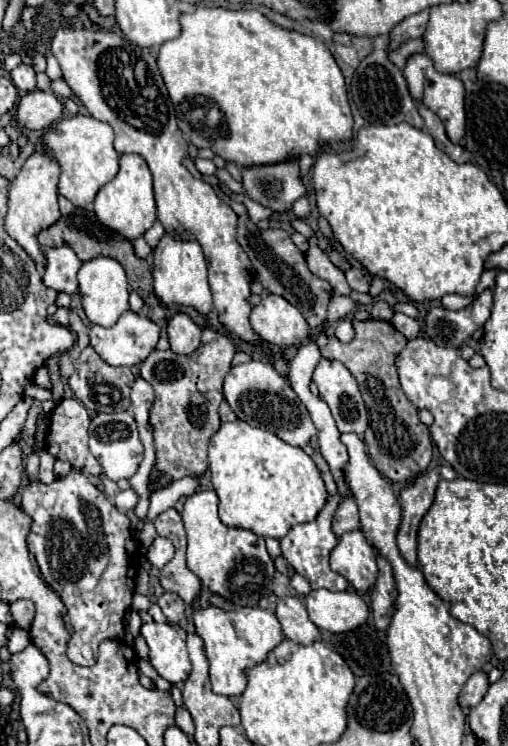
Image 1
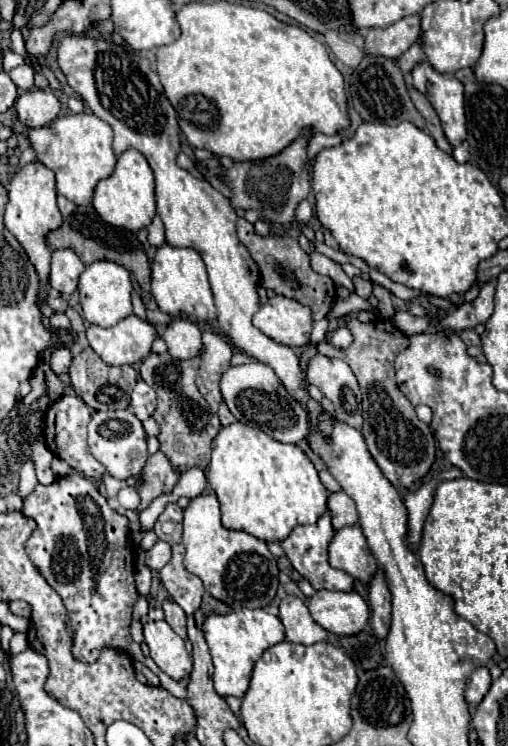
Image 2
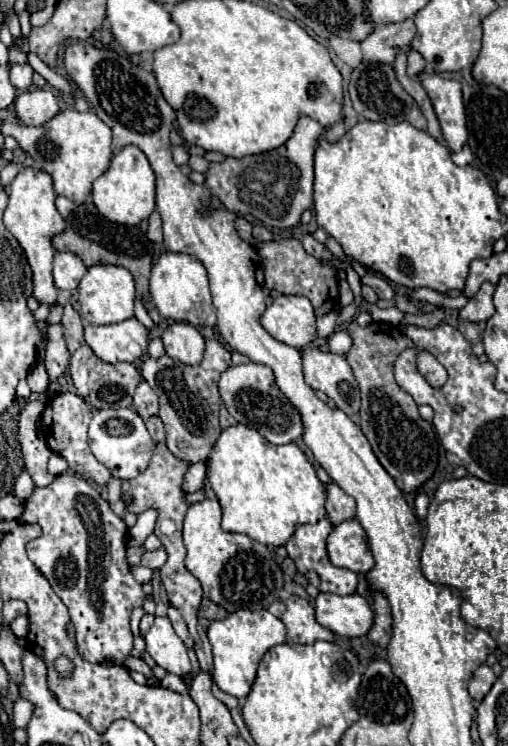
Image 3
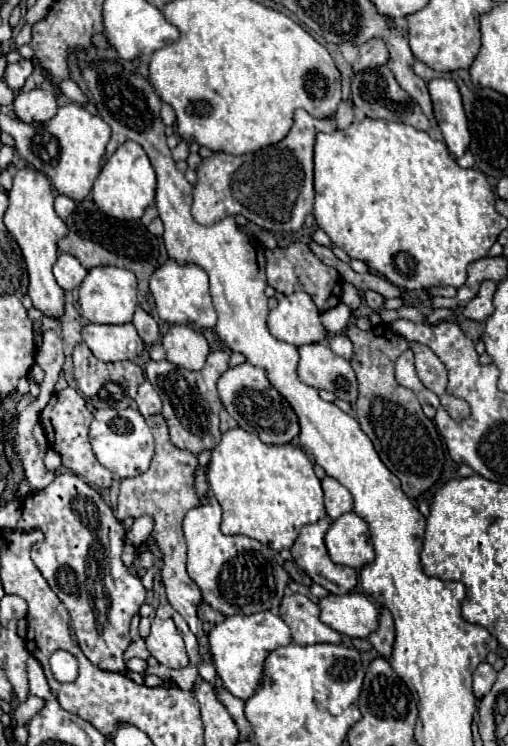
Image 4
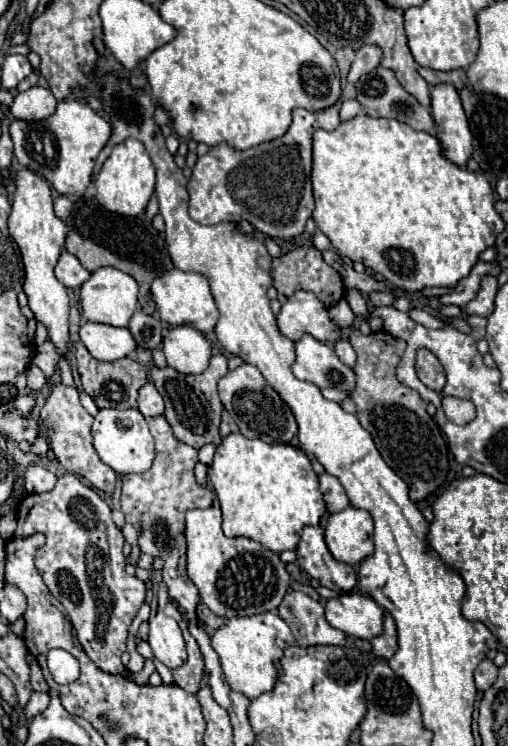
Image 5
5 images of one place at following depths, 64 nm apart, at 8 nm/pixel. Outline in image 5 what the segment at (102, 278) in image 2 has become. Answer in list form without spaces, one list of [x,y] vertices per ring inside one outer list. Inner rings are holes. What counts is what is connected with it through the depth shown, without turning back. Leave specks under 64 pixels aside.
[[[98,268],[80,288],[82,318],[88,322],[100,322],[110,326],[128,326],[134,310],[138,308],[138,284],[136,280],[118,268]]]

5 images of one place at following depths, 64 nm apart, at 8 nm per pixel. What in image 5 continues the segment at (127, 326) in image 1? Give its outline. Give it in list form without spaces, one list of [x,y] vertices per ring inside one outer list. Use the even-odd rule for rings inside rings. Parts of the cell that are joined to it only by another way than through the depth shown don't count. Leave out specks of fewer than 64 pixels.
[[[82,324],[80,340],[88,348],[88,352],[102,362],[126,358],[136,350],[136,340],[128,328],[116,328],[106,324]]]

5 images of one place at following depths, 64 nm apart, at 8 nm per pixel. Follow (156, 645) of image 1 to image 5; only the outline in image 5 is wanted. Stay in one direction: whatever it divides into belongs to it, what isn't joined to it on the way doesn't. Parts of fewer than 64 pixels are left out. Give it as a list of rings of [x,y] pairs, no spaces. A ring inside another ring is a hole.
[[[158,616],[150,622],[150,636],[148,644],[158,658],[168,668],[178,668],[186,662],[186,646],[182,632],[174,618]]]

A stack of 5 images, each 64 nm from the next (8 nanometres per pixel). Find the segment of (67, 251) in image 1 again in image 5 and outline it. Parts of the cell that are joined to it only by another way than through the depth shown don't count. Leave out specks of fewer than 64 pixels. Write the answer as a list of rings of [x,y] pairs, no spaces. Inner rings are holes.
[[[62,252],[60,260],[54,268],[54,274],[66,288],[78,288],[90,276],[90,272],[86,268],[82,268],[78,258],[74,254],[68,254],[68,252]]]

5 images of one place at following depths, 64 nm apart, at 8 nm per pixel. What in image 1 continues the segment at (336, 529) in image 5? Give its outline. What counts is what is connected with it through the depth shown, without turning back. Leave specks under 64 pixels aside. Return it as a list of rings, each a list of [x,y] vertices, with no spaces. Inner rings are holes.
[[[360,530],[348,532],[332,550],[330,568],[342,574],[356,592],[370,592],[378,578],[376,550]]]

